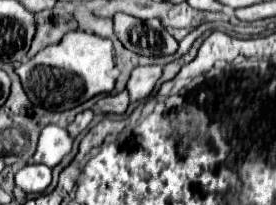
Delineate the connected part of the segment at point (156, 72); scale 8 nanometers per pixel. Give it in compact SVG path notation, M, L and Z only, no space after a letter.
M153 64L153 66L137 66L131 74L131 80L127 84L127 90L129 90L129 96L131 96L131 102L137 102L137 100L143 100L147 98L157 80L161 78L163 74L163 66L159 64Z

